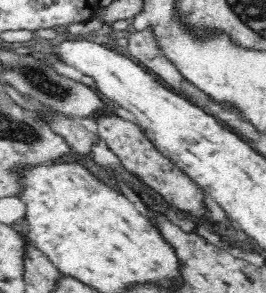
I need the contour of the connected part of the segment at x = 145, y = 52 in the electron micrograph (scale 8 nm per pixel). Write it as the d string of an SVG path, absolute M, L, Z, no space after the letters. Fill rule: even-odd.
M148 25L142 31L127 35L127 38L129 39L127 48L130 55L136 61L139 61L140 64L145 65L146 69L154 71L161 81L166 81L170 87L173 87L176 91L180 91L185 96L188 95L194 101L200 101L200 103L210 101L212 105L218 105L226 113L236 113L238 115L238 111L234 109L234 105L230 105L230 103L218 103L210 95L206 95L200 89L196 89L196 85L192 85L190 81L186 81L186 77L180 73L176 63L170 61L168 56L164 55L164 51L162 51L162 47L158 43L158 37L156 37L152 25Z

